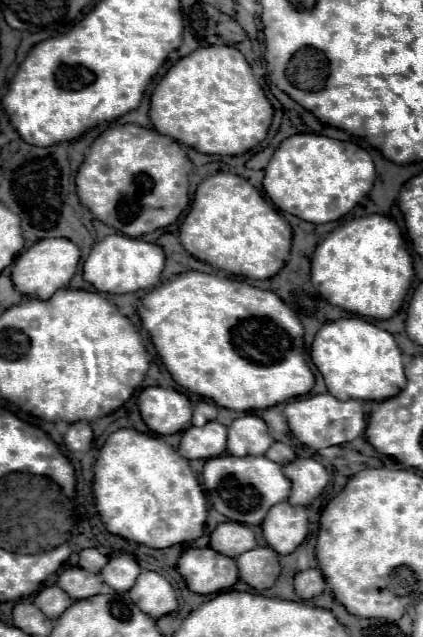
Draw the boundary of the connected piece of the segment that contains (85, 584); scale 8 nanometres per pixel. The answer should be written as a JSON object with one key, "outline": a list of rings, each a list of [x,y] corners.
{"outline":[[[73,567],[73,569],[65,569],[59,575],[57,581],[59,587],[63,587],[63,591],[71,597],[71,599],[87,599],[91,595],[99,595],[103,581],[99,575],[83,571],[81,567]]]}

